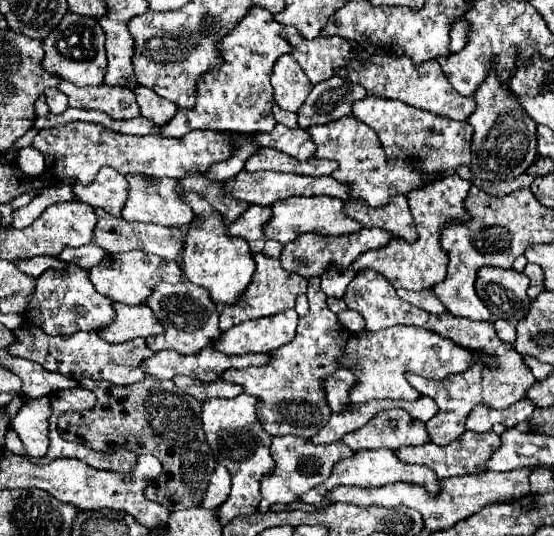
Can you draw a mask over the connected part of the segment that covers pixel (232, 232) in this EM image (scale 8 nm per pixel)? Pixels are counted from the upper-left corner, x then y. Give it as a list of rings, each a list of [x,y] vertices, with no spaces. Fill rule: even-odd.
[[[248,205],[248,209],[232,223],[226,223],[226,233],[230,237],[240,237],[246,241],[264,239],[262,237],[262,221],[270,217],[270,209],[262,205]]]

